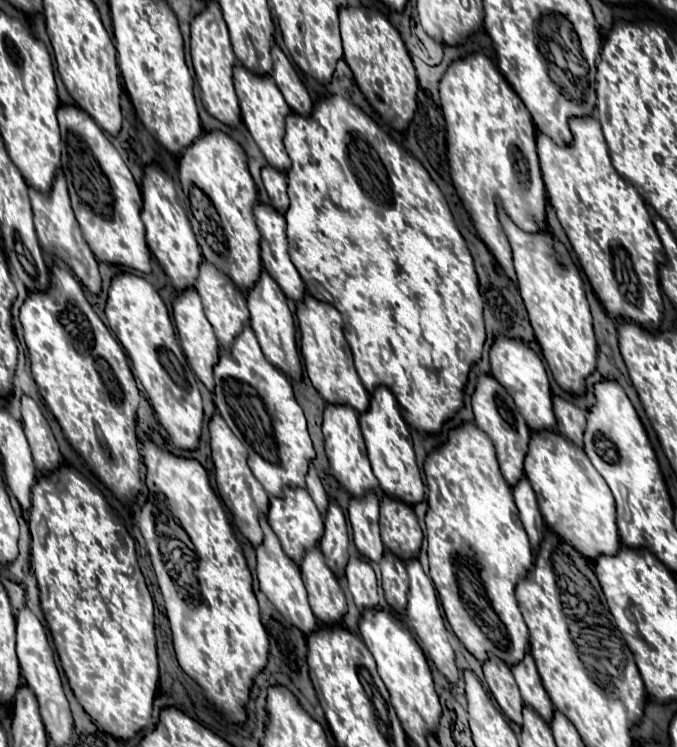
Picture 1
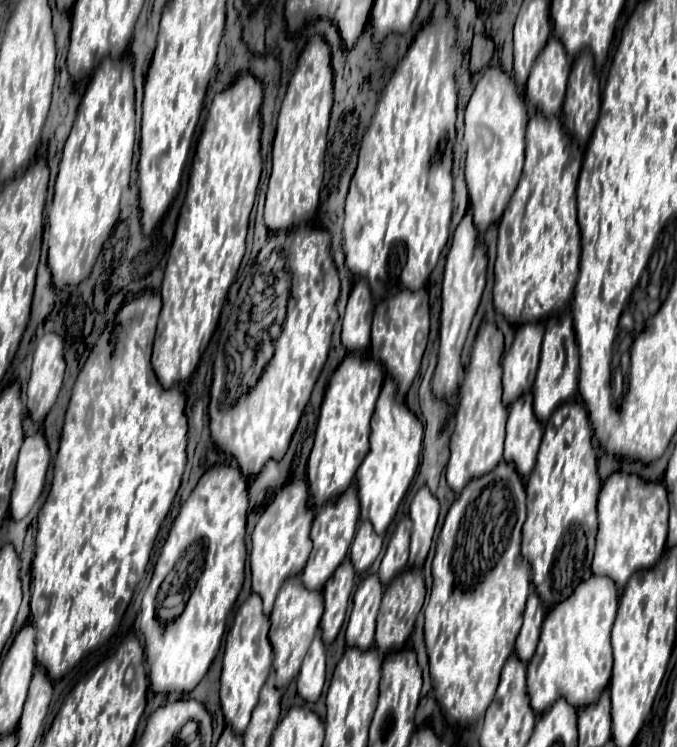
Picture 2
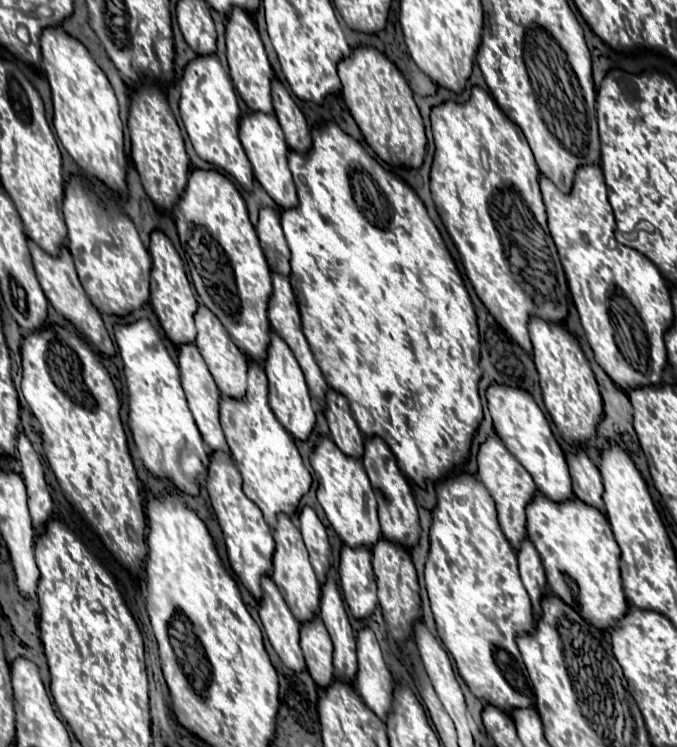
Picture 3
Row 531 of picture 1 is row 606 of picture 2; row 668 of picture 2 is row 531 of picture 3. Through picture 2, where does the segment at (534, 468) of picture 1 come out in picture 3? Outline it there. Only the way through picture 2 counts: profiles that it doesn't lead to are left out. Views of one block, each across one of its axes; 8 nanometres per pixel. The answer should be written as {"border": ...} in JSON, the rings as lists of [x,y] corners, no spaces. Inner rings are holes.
{"border":[[[542,494],[526,506],[528,538],[536,546],[542,566],[546,570],[550,590],[564,596],[564,576],[570,576],[578,584],[580,616],[598,630],[616,628],[616,622],[628,612],[628,602],[622,592],[620,580],[620,548],[612,536],[610,524],[602,512],[582,504],[580,500],[552,502]]]}

